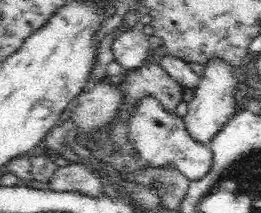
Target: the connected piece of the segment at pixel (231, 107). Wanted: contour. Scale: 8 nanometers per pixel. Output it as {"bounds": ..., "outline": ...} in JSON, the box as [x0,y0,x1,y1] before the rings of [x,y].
{"bounds":[182,58,240,146],"outline":[[[219,58],[208,60],[204,65],[203,74],[194,89],[193,98],[188,102],[188,112],[182,117],[189,135],[197,140],[197,143],[211,146],[214,134],[227,124],[230,116],[236,114],[237,101],[233,94],[238,90],[237,85],[240,83],[235,77],[239,70],[239,66],[229,65],[227,61]]]}

